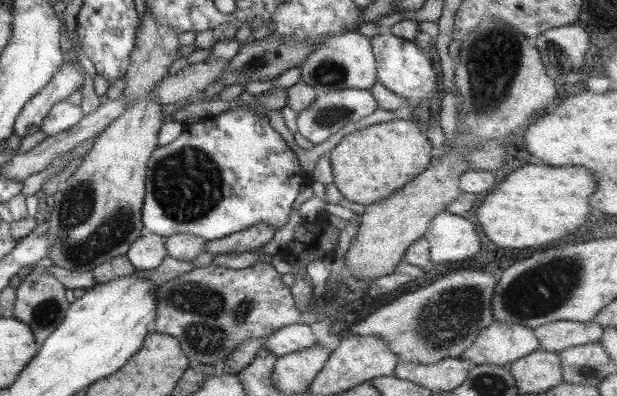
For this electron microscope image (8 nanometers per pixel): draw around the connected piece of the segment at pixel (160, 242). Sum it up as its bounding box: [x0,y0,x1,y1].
[125,232,166,270]

